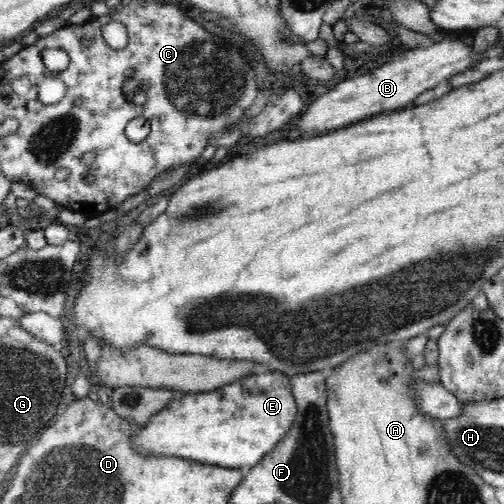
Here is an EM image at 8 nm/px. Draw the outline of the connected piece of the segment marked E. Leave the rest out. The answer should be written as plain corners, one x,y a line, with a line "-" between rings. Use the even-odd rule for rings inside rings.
280,371
250,376
224,388
188,394
156,413
140,432
133,432
132,447
142,455
168,455
215,467
247,470
256,466
288,434
297,406
289,376

